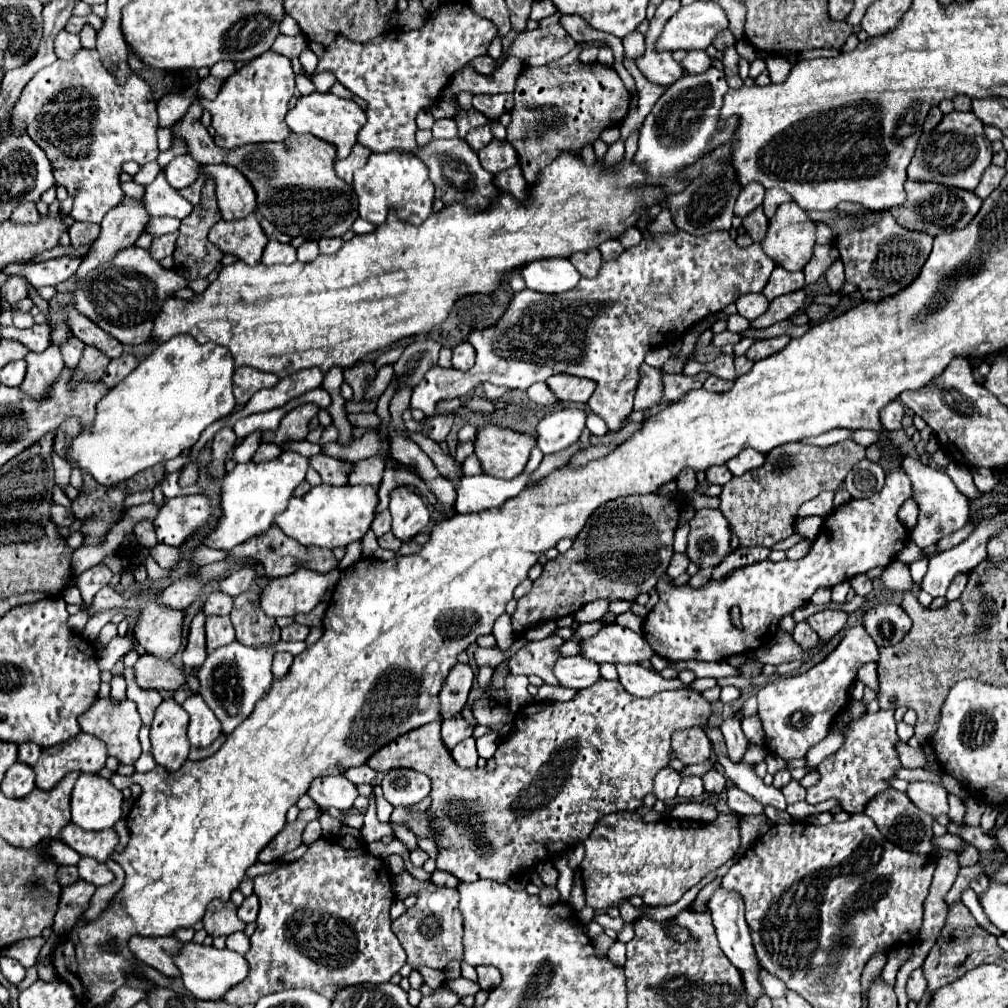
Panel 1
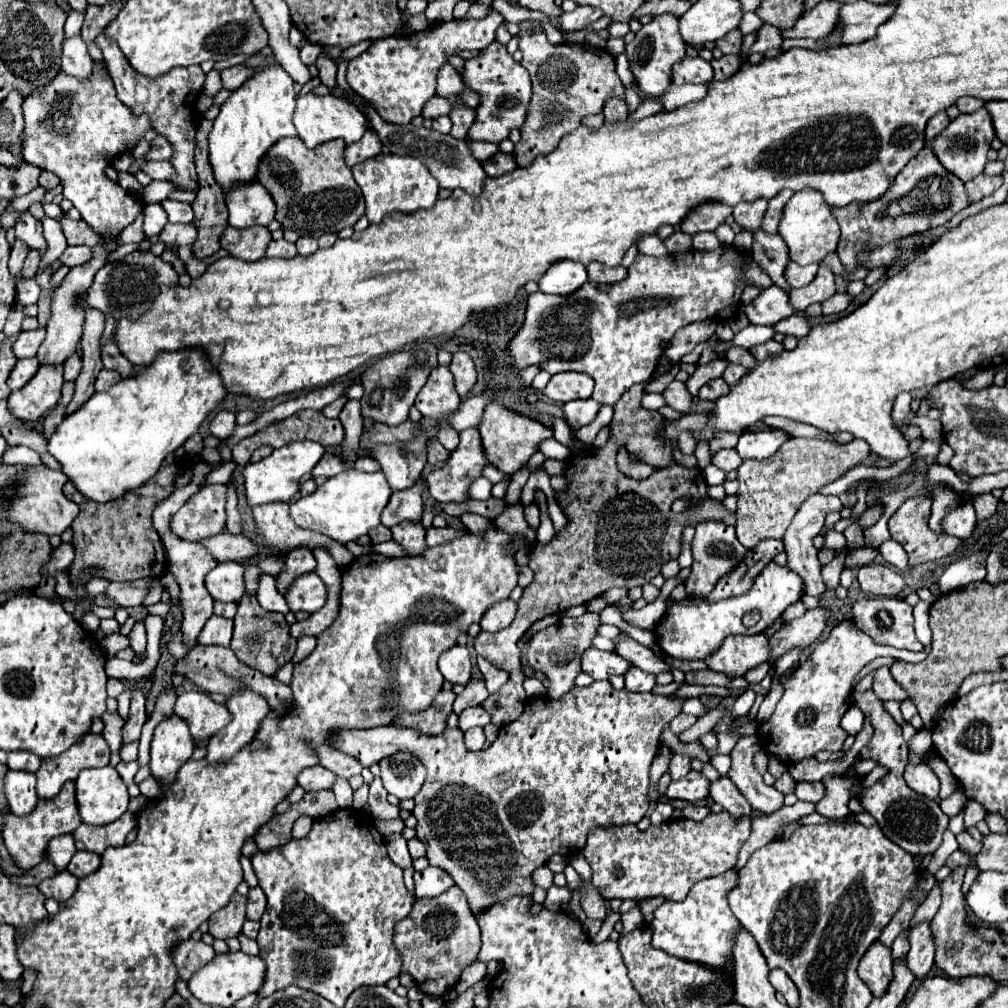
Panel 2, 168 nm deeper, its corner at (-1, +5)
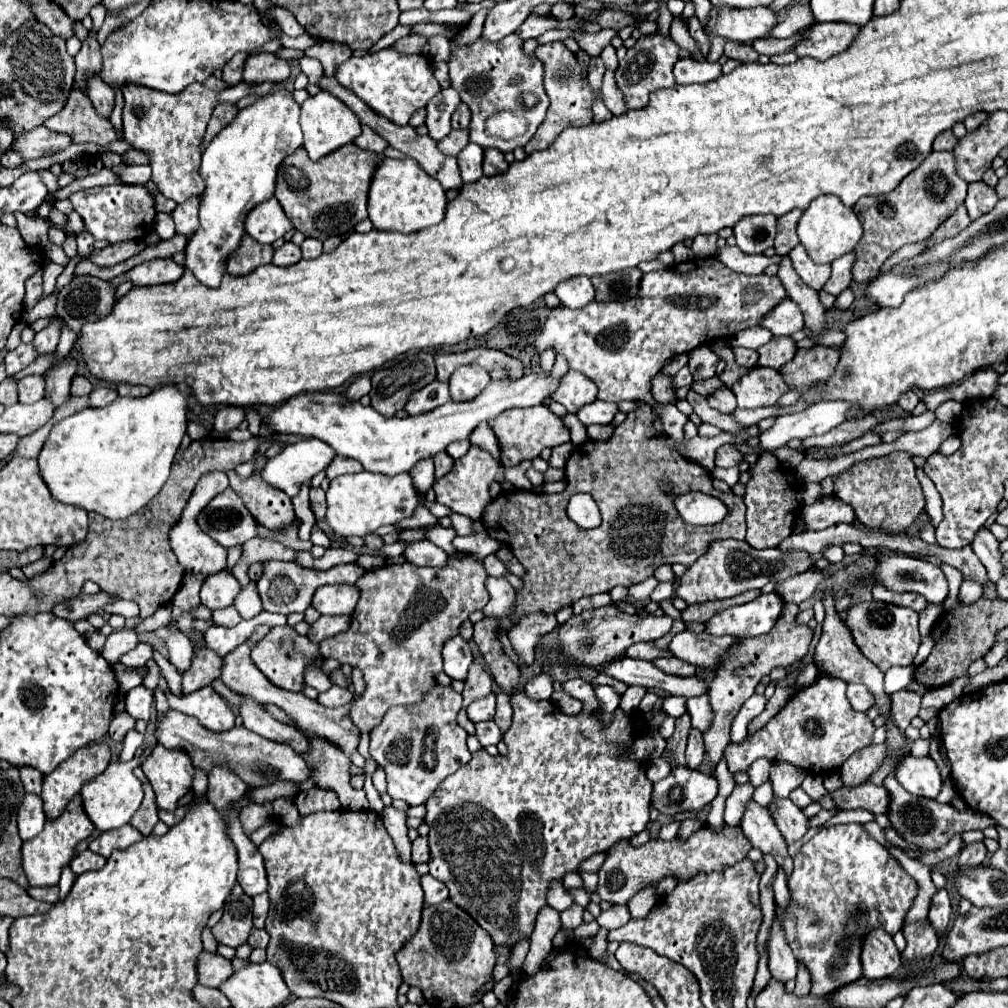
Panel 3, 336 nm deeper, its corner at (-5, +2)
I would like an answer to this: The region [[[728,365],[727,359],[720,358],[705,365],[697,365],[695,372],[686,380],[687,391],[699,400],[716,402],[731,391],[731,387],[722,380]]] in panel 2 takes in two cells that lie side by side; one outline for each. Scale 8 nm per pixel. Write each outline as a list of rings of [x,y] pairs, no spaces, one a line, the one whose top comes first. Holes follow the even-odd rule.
[[[715,358],[705,365],[697,365],[695,372],[686,380],[687,391],[694,397],[699,393],[699,389],[711,380],[722,378],[724,370],[729,365],[727,359]]]
[[[716,378],[715,380],[707,382],[707,384],[703,385],[703,387],[699,389],[697,398],[699,398],[699,400],[716,402],[718,398],[722,398],[730,391],[731,387],[726,384],[725,380],[722,380],[722,378]]]

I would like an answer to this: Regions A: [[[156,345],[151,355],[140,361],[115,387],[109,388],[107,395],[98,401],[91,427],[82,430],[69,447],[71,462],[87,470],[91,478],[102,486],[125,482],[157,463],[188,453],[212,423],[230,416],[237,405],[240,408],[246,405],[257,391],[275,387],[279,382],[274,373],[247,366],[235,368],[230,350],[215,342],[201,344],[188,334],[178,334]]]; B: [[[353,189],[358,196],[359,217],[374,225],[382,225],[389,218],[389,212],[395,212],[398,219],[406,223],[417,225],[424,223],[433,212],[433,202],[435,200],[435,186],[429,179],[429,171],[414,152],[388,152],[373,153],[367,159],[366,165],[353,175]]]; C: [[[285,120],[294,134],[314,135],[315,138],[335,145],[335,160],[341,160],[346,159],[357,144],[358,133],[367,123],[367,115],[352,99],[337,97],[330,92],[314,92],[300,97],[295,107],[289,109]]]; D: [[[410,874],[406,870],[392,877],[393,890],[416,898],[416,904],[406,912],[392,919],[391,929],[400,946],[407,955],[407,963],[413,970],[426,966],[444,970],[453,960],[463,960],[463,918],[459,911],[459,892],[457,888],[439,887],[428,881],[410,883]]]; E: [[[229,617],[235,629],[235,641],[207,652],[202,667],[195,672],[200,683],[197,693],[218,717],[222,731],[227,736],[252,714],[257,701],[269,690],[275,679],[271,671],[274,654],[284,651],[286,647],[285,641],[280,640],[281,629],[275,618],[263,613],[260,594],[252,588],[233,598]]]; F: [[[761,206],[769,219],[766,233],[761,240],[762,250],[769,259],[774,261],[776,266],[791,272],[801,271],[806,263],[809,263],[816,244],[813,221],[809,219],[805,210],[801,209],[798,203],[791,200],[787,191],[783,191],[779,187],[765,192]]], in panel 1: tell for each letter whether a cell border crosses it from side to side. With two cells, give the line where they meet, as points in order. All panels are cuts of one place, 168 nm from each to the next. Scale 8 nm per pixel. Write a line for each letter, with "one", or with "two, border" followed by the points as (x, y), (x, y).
A: two, border (235, 368), (232, 376), (232, 394), (237, 404)
B: one
C: one
D: one
E: two, border (235, 640), (246, 645), (264, 645), (281, 640)
F: two, border (791, 200), (784, 202), (769, 219)

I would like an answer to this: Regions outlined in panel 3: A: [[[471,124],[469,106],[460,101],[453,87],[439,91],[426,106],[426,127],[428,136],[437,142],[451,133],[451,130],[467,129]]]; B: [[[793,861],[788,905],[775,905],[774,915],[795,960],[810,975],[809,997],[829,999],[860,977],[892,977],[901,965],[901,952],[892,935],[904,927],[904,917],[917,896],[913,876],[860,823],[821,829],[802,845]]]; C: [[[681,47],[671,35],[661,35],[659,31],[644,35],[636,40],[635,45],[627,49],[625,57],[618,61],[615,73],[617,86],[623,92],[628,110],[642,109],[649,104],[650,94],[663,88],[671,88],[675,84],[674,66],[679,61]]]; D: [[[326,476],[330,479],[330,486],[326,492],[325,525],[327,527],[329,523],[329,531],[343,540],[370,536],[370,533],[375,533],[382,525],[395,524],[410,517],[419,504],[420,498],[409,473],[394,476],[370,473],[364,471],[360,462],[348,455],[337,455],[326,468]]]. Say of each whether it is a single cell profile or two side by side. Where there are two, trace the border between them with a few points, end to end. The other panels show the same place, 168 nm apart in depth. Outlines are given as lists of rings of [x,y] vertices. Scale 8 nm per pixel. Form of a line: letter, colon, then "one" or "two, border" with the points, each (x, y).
A: two, border (460, 102), (456, 105), (450, 117), (452, 129)
B: two, border (891, 936), (881, 927), (878, 927), (862, 943), (860, 962), (863, 976)
C: one
D: two, border (362, 470), (341, 474), (330, 480)

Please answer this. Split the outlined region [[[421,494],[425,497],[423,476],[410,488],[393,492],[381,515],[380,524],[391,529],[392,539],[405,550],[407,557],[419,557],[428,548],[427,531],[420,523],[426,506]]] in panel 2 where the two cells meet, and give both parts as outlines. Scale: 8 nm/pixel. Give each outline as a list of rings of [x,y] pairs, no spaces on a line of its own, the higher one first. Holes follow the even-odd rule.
[[[423,476],[419,477],[410,488],[393,492],[387,507],[382,512],[380,524],[390,529],[405,521],[420,523],[426,506],[421,494],[425,497],[426,483]]]
[[[405,521],[390,529],[392,539],[405,550],[407,557],[419,557],[427,550],[427,531],[421,523]]]

